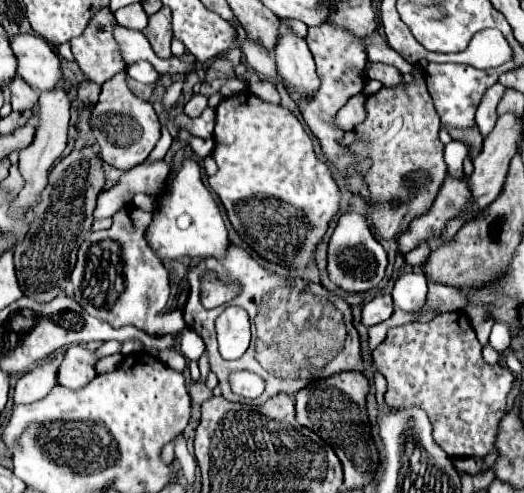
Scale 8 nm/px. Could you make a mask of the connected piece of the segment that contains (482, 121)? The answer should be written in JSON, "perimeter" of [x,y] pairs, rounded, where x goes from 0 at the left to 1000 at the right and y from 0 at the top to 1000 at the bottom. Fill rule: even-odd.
{"perimeter":[[[947,168],[943,176],[935,176],[935,181],[927,185],[927,193],[920,197],[916,213],[908,223],[908,249],[916,270],[924,278],[943,262],[943,249],[947,249],[947,241],[950,241],[950,233],[947,233],[947,213],[950,213],[954,197],[962,193],[962,185],[966,185],[966,181],[962,181],[954,168]]]}

